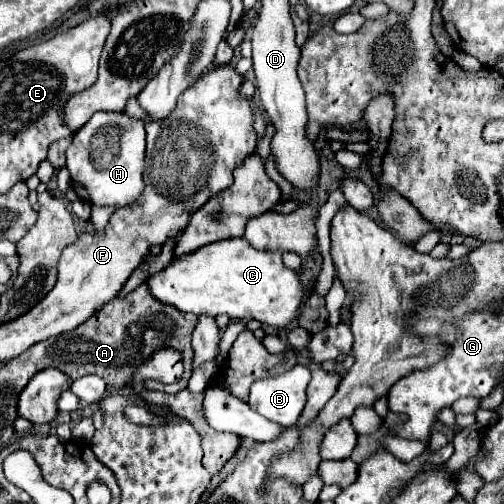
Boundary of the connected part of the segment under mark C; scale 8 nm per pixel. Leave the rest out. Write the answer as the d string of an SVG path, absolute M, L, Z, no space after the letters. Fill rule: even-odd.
M228 238L206 244L194 254L174 258L166 268L148 278L150 294L156 300L178 308L180 312L218 316L228 314L232 320L260 320L270 328L288 326L304 300L300 278L286 268L280 252L258 252L246 238Z

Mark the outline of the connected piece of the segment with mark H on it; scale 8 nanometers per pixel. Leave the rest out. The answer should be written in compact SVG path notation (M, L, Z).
M98 112L74 134L72 144L66 150L66 168L70 178L82 186L82 198L88 198L88 202L102 206L128 206L144 188L144 150L144 120L130 118L124 112Z

